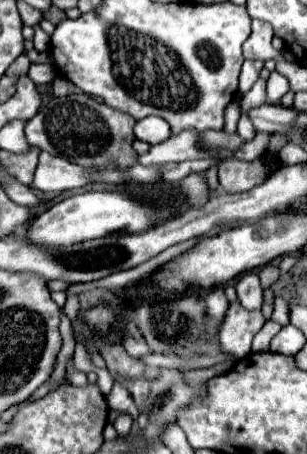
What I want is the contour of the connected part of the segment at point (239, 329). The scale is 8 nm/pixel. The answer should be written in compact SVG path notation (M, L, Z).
M238 301L230 303L224 321L218 331L220 347L224 347L226 353L234 357L244 357L250 353L250 345L254 335L262 329L266 323L262 311L248 311Z

